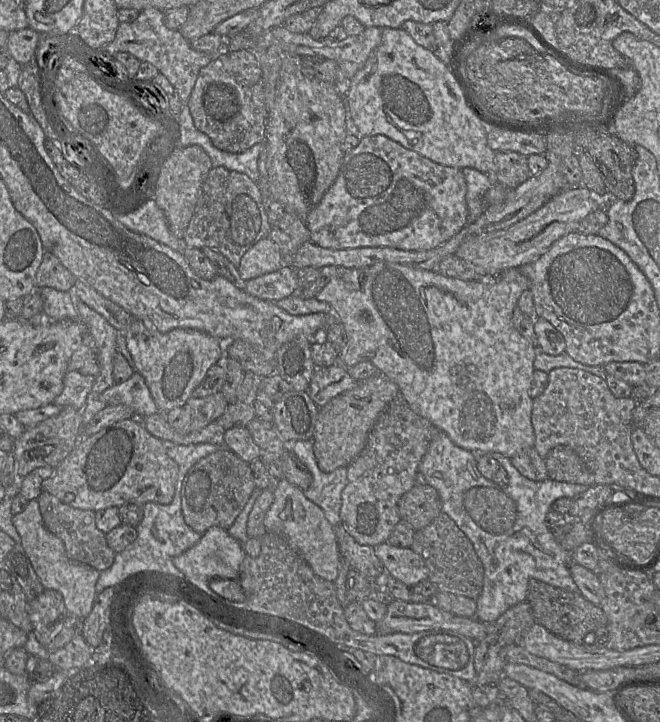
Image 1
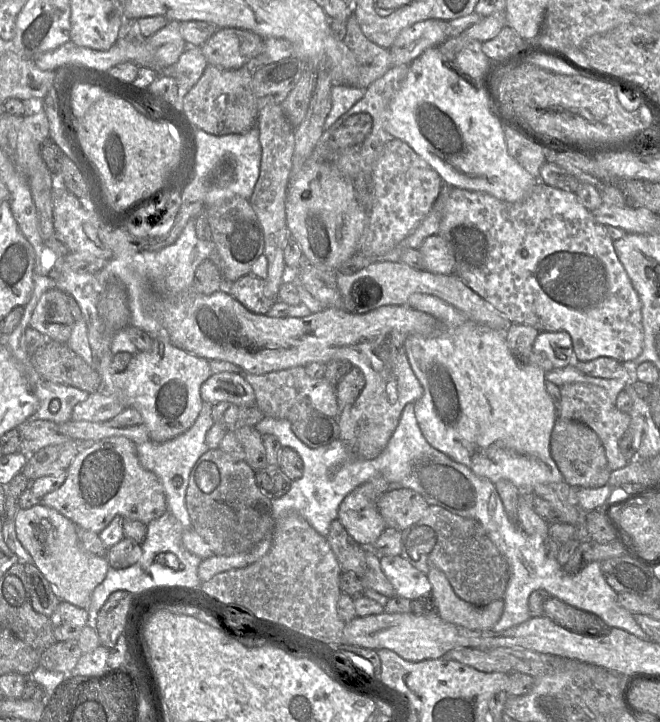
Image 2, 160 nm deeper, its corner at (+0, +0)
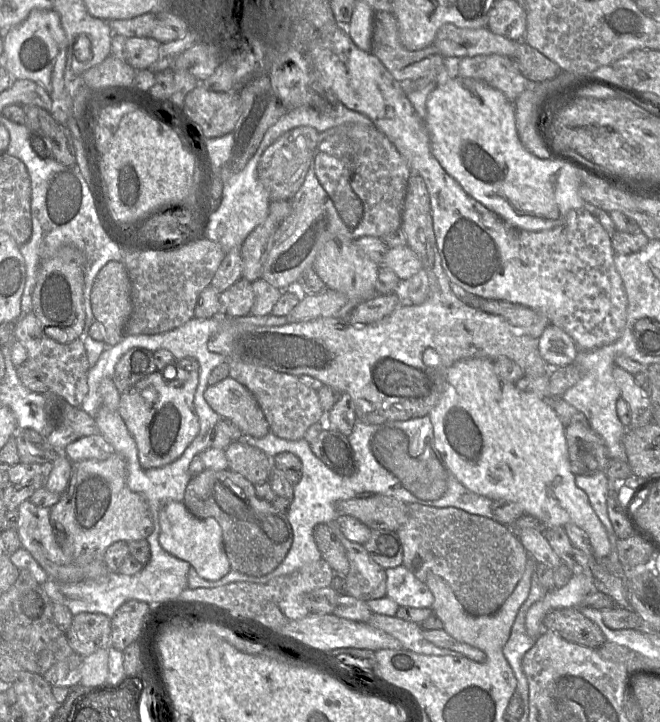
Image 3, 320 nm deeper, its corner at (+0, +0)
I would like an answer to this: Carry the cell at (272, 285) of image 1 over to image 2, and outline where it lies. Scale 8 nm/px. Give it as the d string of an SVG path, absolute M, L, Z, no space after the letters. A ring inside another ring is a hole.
M246 275L230 284L227 291L247 310L255 314L266 314L277 298L265 294L266 280Z

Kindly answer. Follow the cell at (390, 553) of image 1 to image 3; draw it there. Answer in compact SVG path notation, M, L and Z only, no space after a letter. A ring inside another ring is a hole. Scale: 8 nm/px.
M404 565L385 570L386 596L399 606L431 608L434 596L427 584Z

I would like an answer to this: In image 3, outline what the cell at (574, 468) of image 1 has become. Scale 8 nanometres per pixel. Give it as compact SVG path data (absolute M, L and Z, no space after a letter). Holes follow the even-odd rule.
M589 424L565 426L565 437L571 469L575 475L591 475L606 470L609 463L607 447Z

